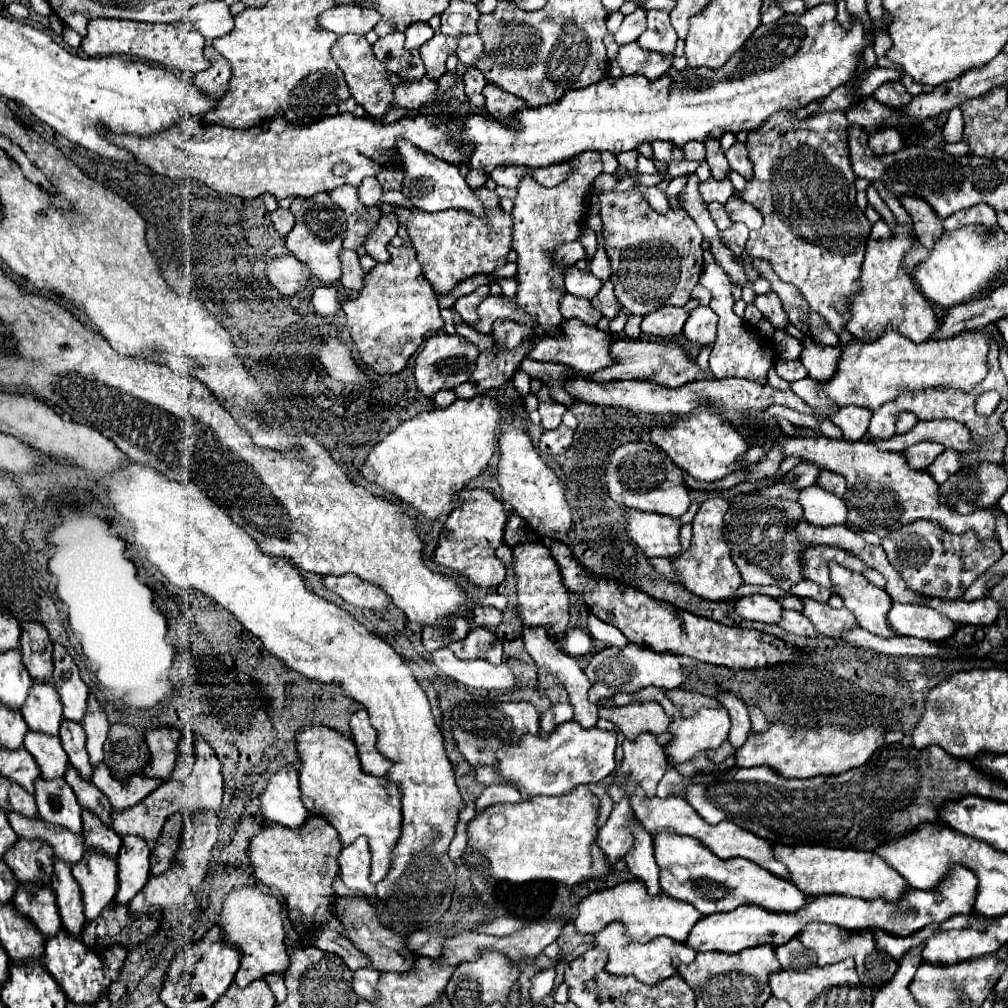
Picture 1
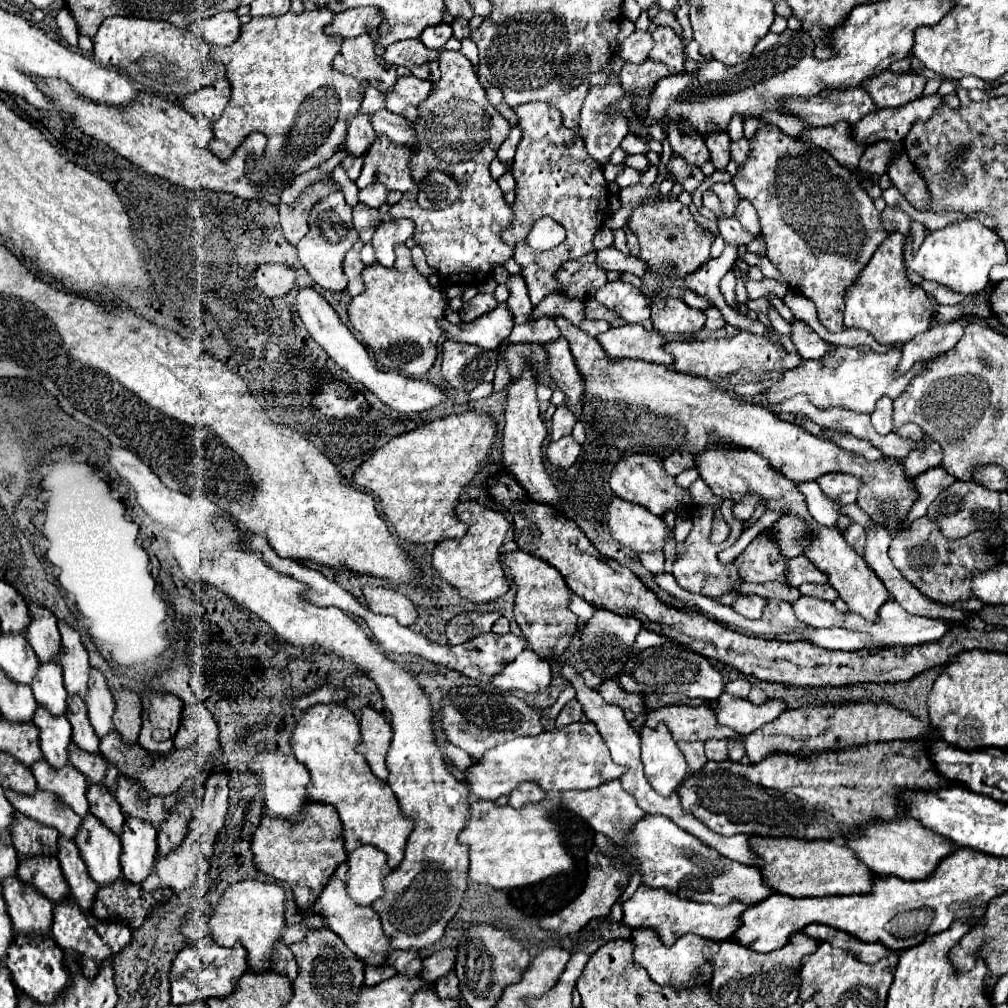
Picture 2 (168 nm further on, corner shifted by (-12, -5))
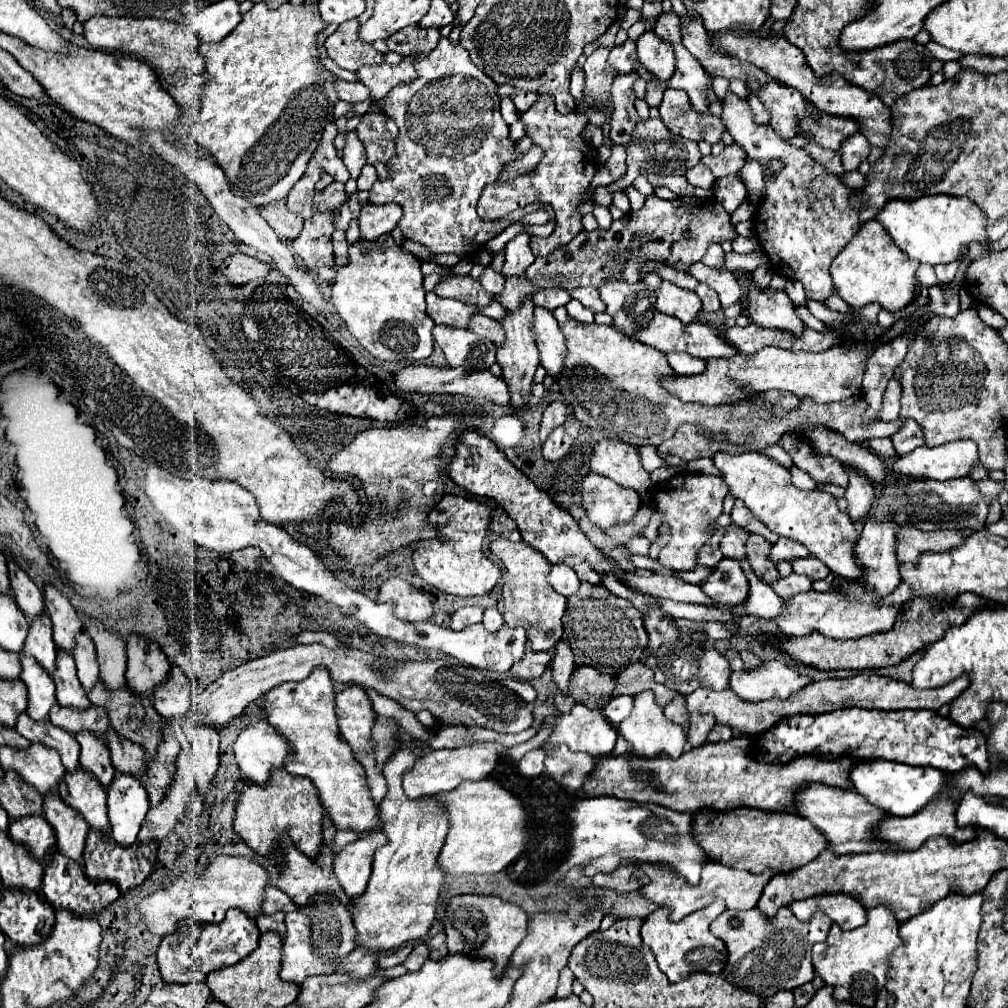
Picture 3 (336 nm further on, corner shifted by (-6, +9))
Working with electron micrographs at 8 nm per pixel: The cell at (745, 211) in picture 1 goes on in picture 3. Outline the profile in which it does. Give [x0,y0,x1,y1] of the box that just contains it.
[714,174,748,214]

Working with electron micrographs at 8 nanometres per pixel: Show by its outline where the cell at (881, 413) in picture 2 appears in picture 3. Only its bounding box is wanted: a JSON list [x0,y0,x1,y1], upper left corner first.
[880,380,902,422]

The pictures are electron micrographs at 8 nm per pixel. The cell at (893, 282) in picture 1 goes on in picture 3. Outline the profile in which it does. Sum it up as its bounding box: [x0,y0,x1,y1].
[830,220,918,312]

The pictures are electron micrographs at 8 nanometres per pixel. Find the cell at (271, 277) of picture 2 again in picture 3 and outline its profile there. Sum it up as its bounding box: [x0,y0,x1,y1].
[220,252,270,284]

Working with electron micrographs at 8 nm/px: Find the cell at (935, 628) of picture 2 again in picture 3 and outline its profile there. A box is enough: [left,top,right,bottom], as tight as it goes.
[774,584,902,638]

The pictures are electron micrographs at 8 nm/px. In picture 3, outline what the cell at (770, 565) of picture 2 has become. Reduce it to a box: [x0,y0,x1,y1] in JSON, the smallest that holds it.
[720,524,748,560]

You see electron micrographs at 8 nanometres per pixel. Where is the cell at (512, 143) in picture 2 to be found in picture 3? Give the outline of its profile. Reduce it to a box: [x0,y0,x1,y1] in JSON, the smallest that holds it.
[500,98,520,124]

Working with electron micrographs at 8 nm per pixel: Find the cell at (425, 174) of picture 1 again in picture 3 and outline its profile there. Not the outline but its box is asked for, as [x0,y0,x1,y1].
[334,78,370,104]

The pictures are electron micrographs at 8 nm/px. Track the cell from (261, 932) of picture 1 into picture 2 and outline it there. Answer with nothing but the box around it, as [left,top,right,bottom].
[184,880,284,974]

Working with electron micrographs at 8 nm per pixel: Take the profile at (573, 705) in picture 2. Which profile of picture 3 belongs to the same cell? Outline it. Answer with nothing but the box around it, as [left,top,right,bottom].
[552,640,574,692]

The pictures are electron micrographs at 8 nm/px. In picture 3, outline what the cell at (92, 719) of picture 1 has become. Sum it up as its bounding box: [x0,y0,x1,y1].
[74,630,98,692]

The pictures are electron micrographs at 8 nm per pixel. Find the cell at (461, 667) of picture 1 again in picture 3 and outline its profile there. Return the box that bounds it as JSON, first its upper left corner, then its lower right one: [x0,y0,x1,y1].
[510,646,552,680]

